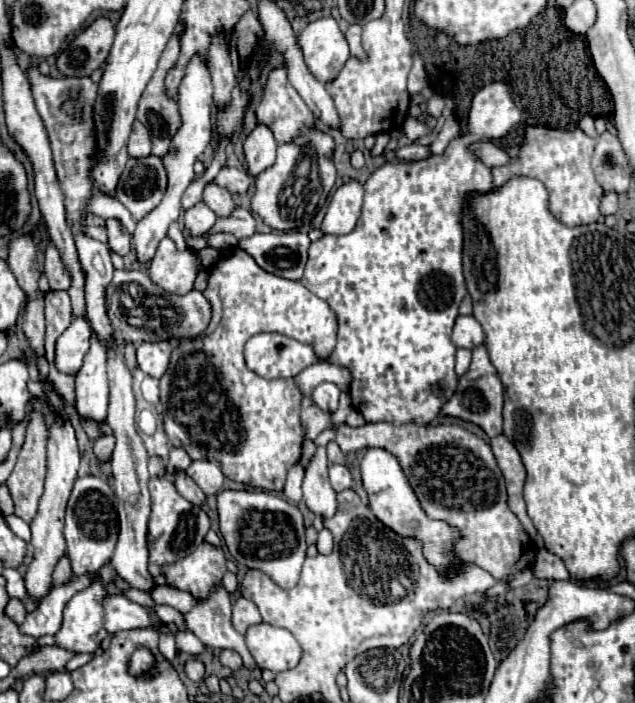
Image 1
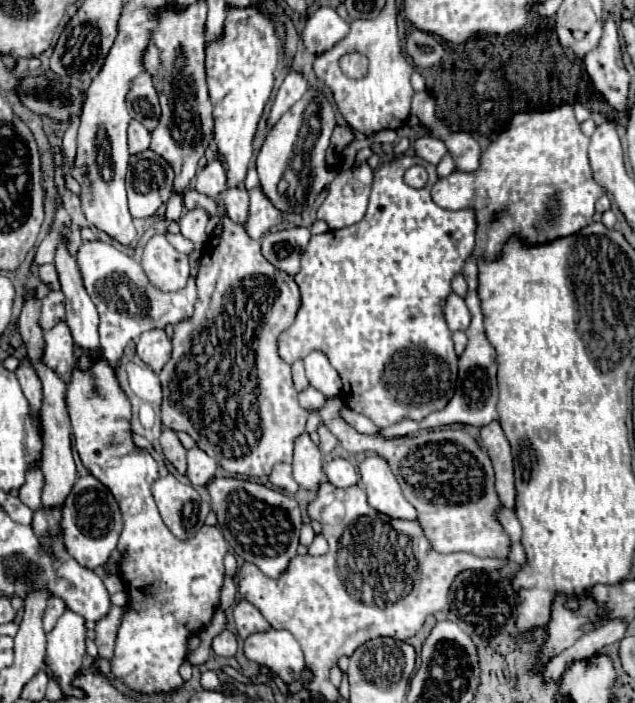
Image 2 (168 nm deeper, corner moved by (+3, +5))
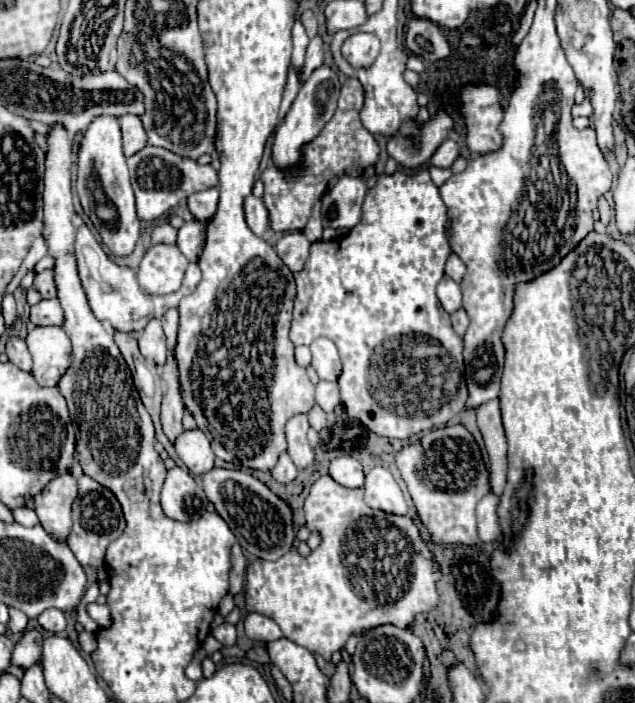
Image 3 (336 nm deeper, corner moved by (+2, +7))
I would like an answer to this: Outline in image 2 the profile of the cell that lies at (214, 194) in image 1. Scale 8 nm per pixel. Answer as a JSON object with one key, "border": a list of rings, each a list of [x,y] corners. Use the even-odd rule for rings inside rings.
{"border":[[[225,189],[219,195],[219,205],[225,209],[225,213],[239,225],[247,223],[247,211],[249,211],[249,195],[241,189]]]}

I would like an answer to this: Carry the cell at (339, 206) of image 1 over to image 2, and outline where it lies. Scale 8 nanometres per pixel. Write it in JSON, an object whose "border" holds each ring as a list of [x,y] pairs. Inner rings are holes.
{"border":[[[367,163],[361,167],[341,171],[329,185],[329,193],[317,211],[317,219],[325,221],[329,229],[343,229],[363,219],[367,211],[373,171]]]}

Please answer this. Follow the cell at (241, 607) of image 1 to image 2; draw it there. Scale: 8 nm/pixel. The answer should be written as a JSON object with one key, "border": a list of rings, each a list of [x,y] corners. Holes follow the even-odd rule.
{"border":[[[241,599],[235,605],[235,625],[237,625],[237,633],[241,639],[247,639],[253,633],[271,629],[271,625],[265,621],[265,617],[259,613],[259,609],[253,607],[245,599]]]}

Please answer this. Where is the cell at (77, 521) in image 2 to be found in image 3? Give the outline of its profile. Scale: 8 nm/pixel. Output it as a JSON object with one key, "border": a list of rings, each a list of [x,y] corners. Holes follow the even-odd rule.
{"border":[[[82,475],[78,479],[78,497],[72,505],[72,519],[74,519],[74,527],[66,539],[68,547],[72,549],[74,557],[82,563],[82,565],[90,565],[90,567],[104,567],[104,555],[106,555],[106,547],[120,537],[122,529],[122,507],[118,503],[118,499],[114,497],[114,493],[106,487],[102,487],[98,481],[94,481],[88,475]]]}

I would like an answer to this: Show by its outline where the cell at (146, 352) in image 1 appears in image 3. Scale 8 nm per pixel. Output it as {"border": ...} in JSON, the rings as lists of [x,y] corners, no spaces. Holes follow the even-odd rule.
{"border":[[[152,319],[142,335],[140,335],[140,351],[146,359],[152,359],[158,365],[166,365],[168,349],[166,349],[166,337],[162,331],[162,325],[158,319]]]}

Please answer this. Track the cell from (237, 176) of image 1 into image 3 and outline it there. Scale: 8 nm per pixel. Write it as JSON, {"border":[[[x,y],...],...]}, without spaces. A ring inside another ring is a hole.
{"border":[[[146,145],[142,151],[138,151],[128,159],[128,167],[130,167],[132,187],[136,195],[136,213],[144,221],[152,221],[164,215],[180,199],[196,191],[218,187],[218,171],[212,165],[196,165],[196,161],[178,157],[162,147]]]}

